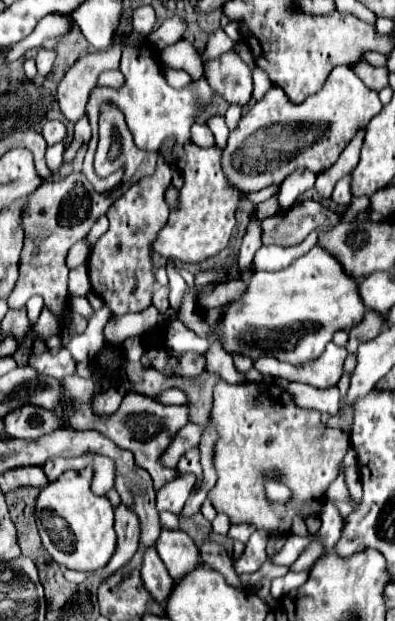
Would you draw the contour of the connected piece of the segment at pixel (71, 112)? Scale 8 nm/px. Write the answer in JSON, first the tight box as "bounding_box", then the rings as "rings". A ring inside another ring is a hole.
{"bounding_box":[57,44,123,122],"rings":[[[113,44],[105,52],[95,52],[87,54],[85,58],[79,58],[67,70],[67,74],[57,86],[57,102],[67,120],[75,122],[83,116],[89,92],[93,90],[97,76],[105,70],[119,68],[121,54],[123,54],[123,44]]]}

